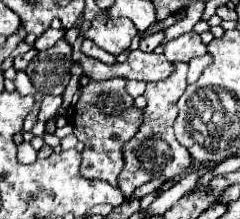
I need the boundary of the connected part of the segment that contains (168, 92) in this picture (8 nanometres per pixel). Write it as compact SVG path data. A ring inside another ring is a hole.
M175 62L175 72L169 78L161 82L147 82L145 90L147 108L143 128L139 128L139 132L127 142L127 146L123 146L125 168L119 174L119 188L125 194L125 198L129 198L137 186L151 182L153 178L173 180L191 166L191 156L187 154L187 150L183 150L183 146L179 146L173 134L173 122L177 118L177 100L187 86L185 76L187 76L187 64Z

